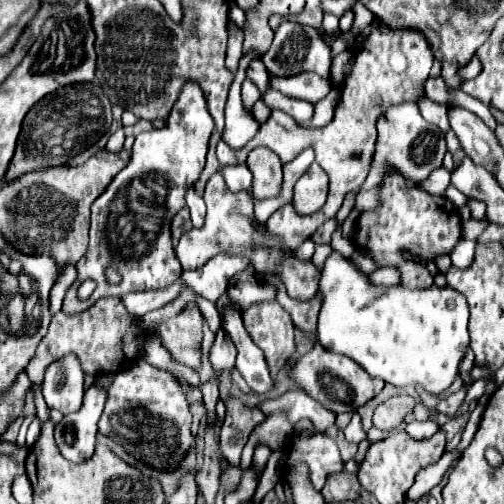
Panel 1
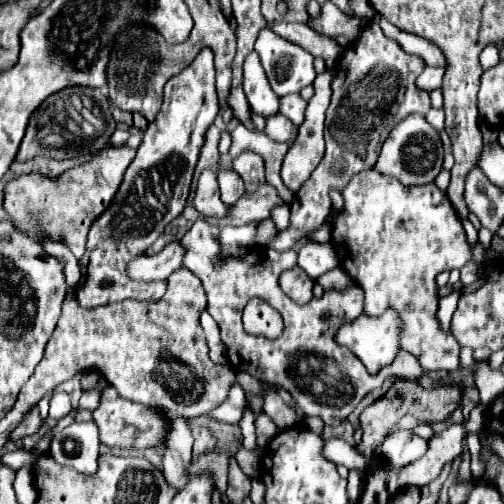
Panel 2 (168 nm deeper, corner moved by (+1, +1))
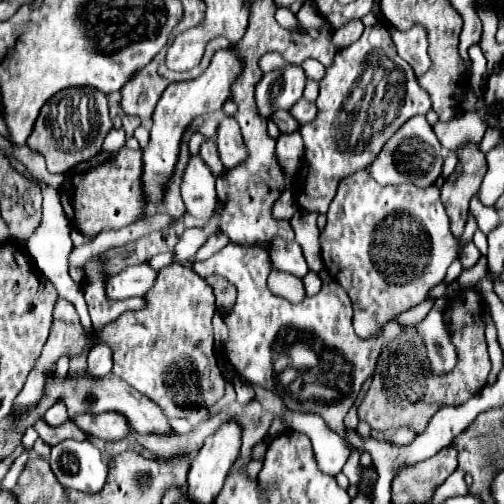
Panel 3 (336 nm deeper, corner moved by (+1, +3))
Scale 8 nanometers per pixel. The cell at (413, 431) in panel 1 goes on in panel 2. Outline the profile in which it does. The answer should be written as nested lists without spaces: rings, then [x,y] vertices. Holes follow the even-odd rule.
[[[396,430],[386,436],[382,444],[382,456],[394,466],[406,466],[414,460],[418,460],[428,448],[428,440],[420,438],[412,430]]]

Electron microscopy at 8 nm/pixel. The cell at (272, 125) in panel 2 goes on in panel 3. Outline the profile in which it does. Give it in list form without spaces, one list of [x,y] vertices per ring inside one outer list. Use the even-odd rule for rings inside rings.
[[[300,132],[280,134],[276,142],[276,156],[286,174],[296,174],[298,168],[302,166],[302,156],[304,156],[304,144]]]

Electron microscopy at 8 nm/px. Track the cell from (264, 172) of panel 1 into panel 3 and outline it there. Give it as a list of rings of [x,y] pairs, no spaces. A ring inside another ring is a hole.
[[[226,116],[218,124],[216,146],[218,146],[218,154],[220,154],[224,168],[234,168],[236,164],[240,164],[246,158],[246,146],[242,142],[242,134],[240,134],[240,128],[234,118]]]

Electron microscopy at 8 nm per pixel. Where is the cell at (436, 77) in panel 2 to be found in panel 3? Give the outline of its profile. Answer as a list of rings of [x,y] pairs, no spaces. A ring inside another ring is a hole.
[[[420,24],[412,26],[406,32],[401,32],[396,30],[394,26],[390,26],[390,36],[394,46],[396,46],[396,50],[398,50],[398,56],[404,58],[406,62],[410,62],[410,66],[416,72],[416,76],[420,78],[430,68],[426,30]]]

